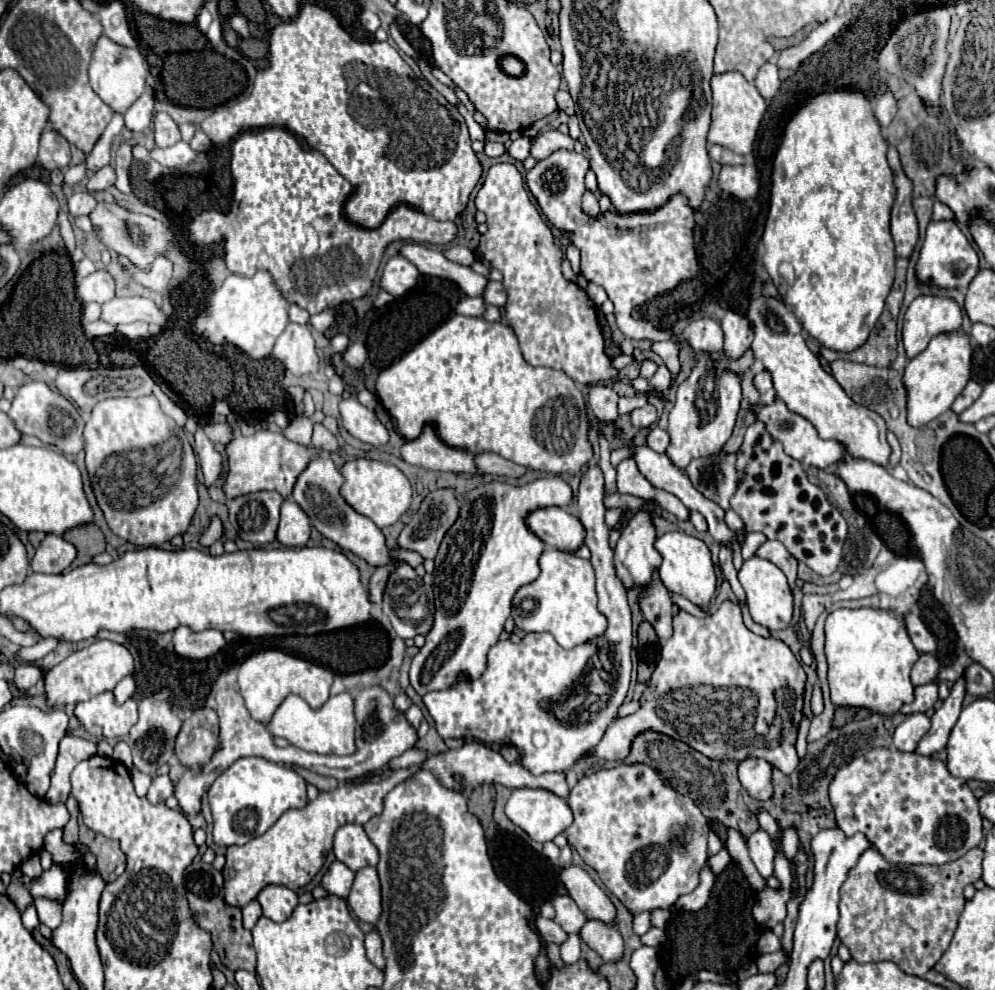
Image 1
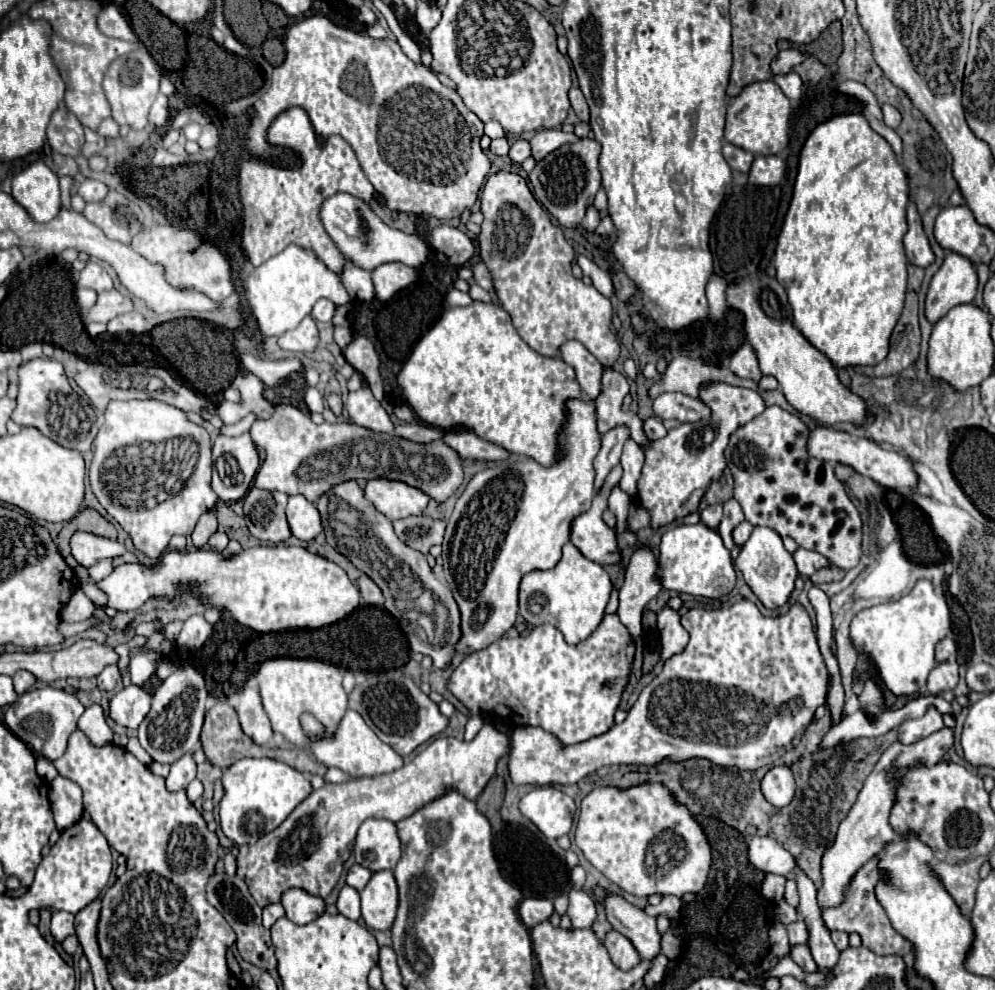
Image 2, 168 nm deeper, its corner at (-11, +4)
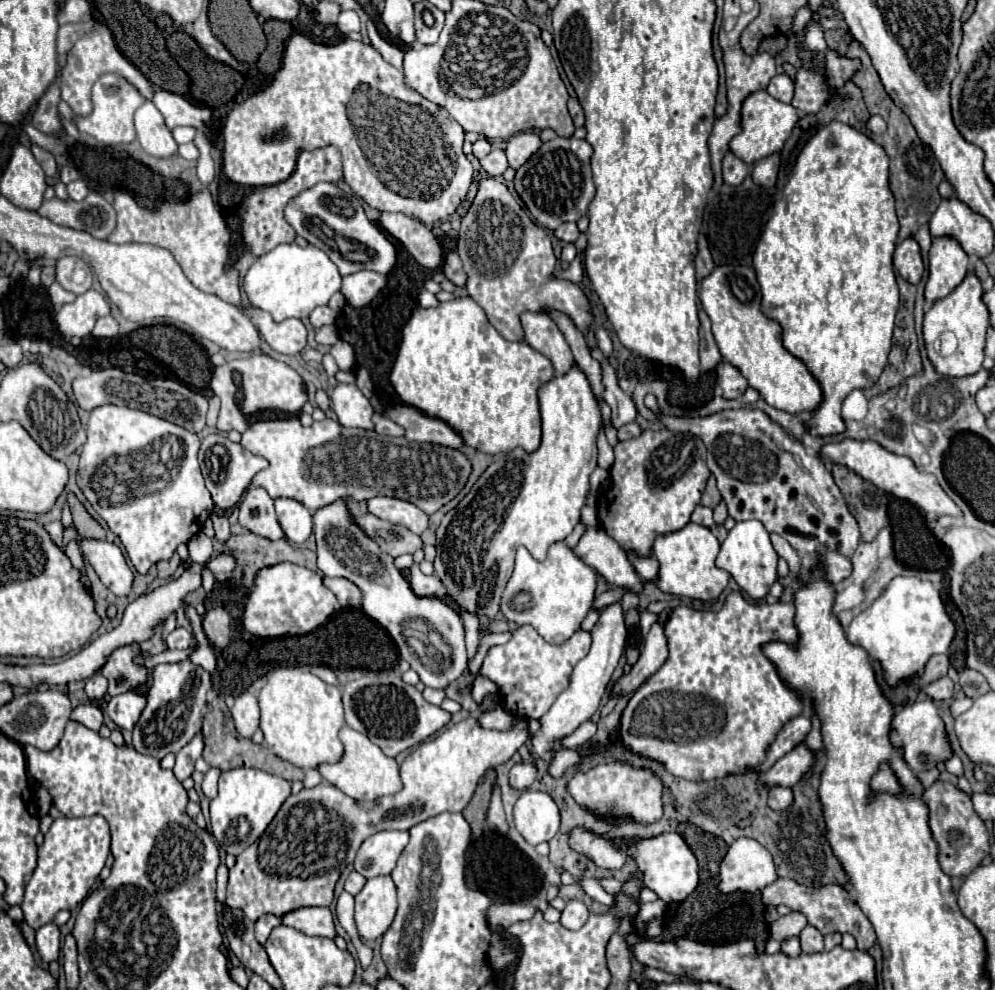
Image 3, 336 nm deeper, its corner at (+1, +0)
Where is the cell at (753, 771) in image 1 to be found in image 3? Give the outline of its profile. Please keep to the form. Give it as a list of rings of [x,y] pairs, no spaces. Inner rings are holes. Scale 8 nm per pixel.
[[[774,787],[774,791],[768,793],[768,805],[774,809],[774,811],[786,811],[794,801],[794,795],[792,795],[792,789],[788,787]]]

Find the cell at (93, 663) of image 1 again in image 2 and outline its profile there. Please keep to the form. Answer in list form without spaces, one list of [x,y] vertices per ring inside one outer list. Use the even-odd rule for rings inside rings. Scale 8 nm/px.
[[[106,665],[100,675],[96,675],[98,681],[98,689],[102,691],[112,691],[116,687],[116,683],[120,681],[120,669],[118,665]]]

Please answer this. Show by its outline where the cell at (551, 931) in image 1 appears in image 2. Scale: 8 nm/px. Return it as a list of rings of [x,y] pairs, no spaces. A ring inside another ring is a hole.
[[[524,899],[518,907],[518,915],[528,929],[532,929],[542,921],[548,921],[552,913],[554,913],[554,907],[552,907],[552,901],[548,899]]]

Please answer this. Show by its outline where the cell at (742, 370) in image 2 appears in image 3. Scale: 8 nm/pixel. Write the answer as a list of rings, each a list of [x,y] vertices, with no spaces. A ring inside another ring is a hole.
[[[722,363],[720,371],[718,371],[718,385],[724,391],[726,399],[738,399],[744,395],[748,383],[746,379],[740,375],[740,371],[736,367],[730,367],[730,363]]]

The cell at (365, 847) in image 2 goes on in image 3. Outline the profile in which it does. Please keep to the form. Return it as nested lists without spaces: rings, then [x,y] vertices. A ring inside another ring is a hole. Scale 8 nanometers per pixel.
[[[380,831],[366,839],[358,849],[354,869],[366,879],[390,875],[402,849],[408,843],[408,831]]]

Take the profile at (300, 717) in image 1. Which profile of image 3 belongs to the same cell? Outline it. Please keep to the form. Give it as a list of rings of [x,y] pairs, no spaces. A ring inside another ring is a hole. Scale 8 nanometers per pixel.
[[[342,727],[340,739],[344,743],[344,757],[342,763],[332,763],[326,767],[320,767],[320,775],[336,785],[342,793],[346,793],[352,799],[358,801],[374,801],[384,795],[392,795],[402,791],[402,779],[398,773],[398,763],[392,757],[386,757],[378,745],[374,745],[366,735],[354,731],[352,727]]]

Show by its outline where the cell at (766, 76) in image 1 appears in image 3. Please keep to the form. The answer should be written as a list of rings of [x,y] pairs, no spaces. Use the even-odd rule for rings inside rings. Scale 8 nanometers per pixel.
[[[786,73],[774,75],[774,77],[770,79],[770,85],[768,85],[766,91],[768,91],[772,97],[780,99],[782,103],[790,103],[790,101],[792,101],[792,95],[794,95],[794,81],[792,81]]]

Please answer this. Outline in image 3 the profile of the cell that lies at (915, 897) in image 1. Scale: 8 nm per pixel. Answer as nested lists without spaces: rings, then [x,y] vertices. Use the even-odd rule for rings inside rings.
[[[776,879],[762,891],[762,903],[772,905],[772,907],[788,905],[792,911],[802,911],[808,917],[808,923],[814,925],[816,929],[820,929],[824,935],[826,933],[850,933],[850,935],[854,935],[860,951],[868,951],[876,943],[874,929],[872,929],[870,921],[866,919],[866,915],[862,915],[862,911],[850,899],[848,885],[846,887],[830,885],[830,887],[814,889],[814,887],[802,887],[802,885],[794,883],[792,879]]]

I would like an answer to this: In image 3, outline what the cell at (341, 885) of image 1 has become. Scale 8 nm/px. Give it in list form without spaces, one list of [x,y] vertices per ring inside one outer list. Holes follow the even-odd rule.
[[[352,871],[352,873],[350,873],[350,877],[346,879],[346,885],[344,885],[344,889],[346,889],[348,893],[352,893],[352,895],[358,895],[358,893],[362,891],[364,883],[366,883],[366,879],[364,879],[360,873]]]

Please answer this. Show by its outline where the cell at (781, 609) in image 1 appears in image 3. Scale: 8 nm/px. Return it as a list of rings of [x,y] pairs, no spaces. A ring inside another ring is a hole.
[[[748,519],[748,521],[736,521],[736,525],[728,531],[728,537],[720,547],[716,565],[728,571],[736,579],[740,589],[748,593],[752,599],[764,599],[772,583],[778,579],[776,561],[778,561],[778,555],[770,543],[770,535],[764,529],[764,525],[754,519]]]

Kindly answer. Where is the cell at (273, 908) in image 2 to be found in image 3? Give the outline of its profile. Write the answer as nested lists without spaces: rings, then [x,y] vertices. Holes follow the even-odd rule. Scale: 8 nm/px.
[[[262,915],[262,919],[258,919],[258,923],[256,923],[256,939],[258,939],[258,943],[264,945],[270,931],[274,927],[278,927],[278,925],[280,925],[280,919],[276,915]]]

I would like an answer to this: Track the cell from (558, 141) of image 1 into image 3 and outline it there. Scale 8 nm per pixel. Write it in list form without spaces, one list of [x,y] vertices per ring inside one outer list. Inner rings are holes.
[[[532,131],[512,135],[506,143],[506,149],[504,149],[504,153],[508,157],[508,165],[516,171],[518,167],[522,167],[530,159],[530,155],[534,151],[538,151],[538,147],[540,147],[540,139]]]

